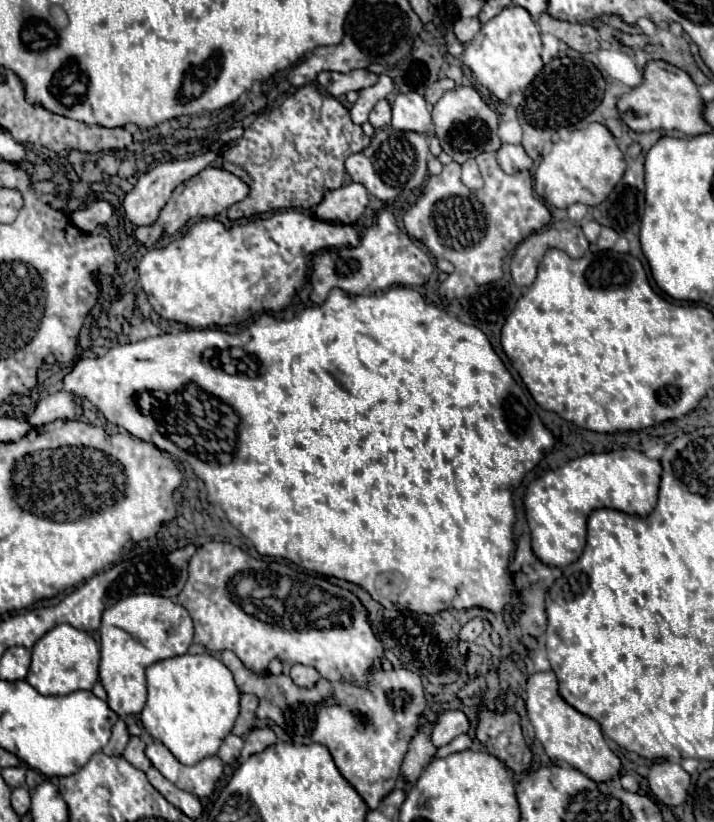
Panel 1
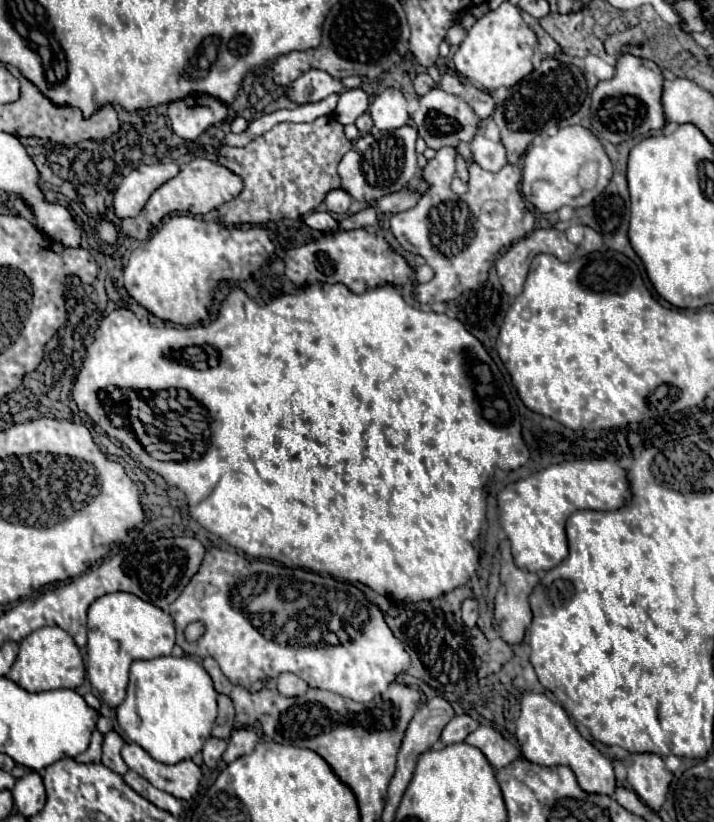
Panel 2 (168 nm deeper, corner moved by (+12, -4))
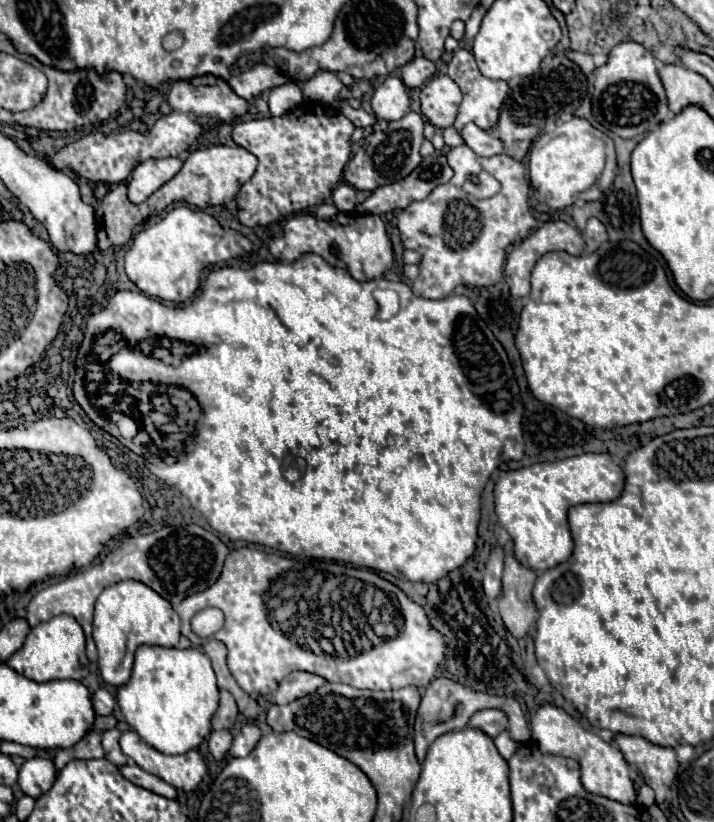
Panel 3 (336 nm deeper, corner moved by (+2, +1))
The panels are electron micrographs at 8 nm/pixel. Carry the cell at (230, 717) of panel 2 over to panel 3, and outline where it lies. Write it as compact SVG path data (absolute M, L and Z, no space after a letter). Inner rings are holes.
M221 690L221 702L219 702L219 710L213 716L213 730L223 730L223 728L233 728L233 724L237 722L237 704L235 698L229 690Z

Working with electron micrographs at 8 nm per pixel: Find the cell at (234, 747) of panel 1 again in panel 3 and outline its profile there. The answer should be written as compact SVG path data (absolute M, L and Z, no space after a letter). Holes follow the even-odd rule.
M213 730L209 736L209 750L217 762L225 758L231 744L233 744L233 736L229 730Z

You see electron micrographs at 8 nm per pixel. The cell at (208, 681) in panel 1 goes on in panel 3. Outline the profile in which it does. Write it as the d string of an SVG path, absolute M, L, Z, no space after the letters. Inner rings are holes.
M139 646L131 680L119 688L117 704L127 724L155 750L185 754L211 734L211 718L219 708L219 688L209 658L197 650Z

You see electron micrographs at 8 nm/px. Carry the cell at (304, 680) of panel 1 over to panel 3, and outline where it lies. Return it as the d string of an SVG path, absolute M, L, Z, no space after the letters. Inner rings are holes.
M291 672L281 684L275 694L277 704L289 704L301 696L307 696L309 692L315 692L325 680L311 672Z

